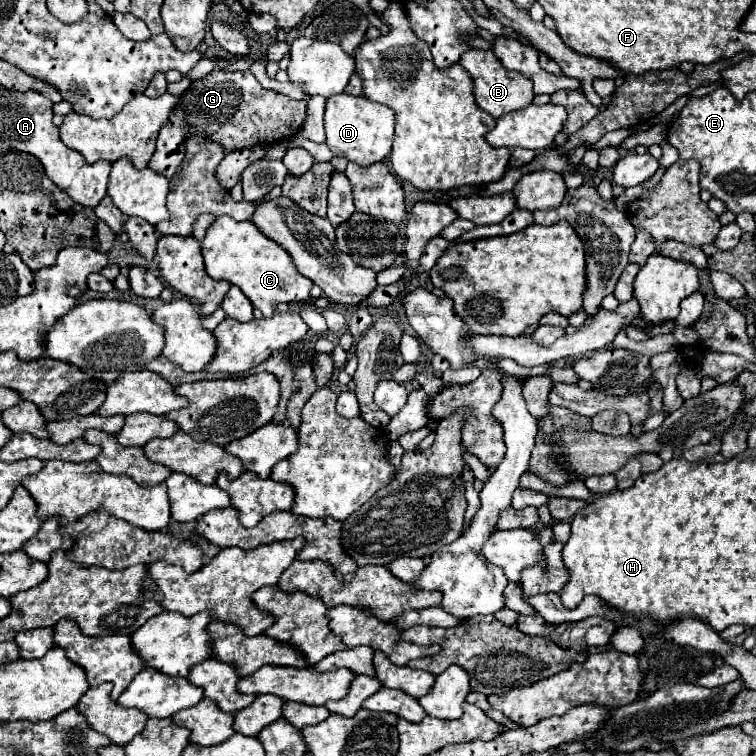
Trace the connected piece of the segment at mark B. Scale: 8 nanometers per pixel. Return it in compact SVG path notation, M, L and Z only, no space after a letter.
M468 49L462 57L460 57L460 65L470 73L472 81L474 81L474 99L478 103L478 107L482 107L486 113L490 113L494 119L522 109L526 105L532 103L534 93L532 93L532 81L526 79L524 75L516 73L516 71L508 71L504 69L504 65L496 59L496 55L492 51L482 51L482 49Z

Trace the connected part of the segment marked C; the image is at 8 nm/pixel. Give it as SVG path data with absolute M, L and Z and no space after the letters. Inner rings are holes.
M216 217L202 241L202 255L206 273L212 279L224 279L240 287L240 291L250 299L254 307L262 311L264 317L270 317L278 303L300 303L310 297L312 281L298 273L292 257L272 239L264 237L252 221L238 223L232 217Z

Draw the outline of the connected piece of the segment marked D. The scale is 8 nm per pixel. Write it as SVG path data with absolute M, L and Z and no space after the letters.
M346 93L332 95L326 101L324 113L326 145L338 157L346 157L362 167L384 161L390 155L394 141L394 111L386 105L368 101L366 97L352 97Z

